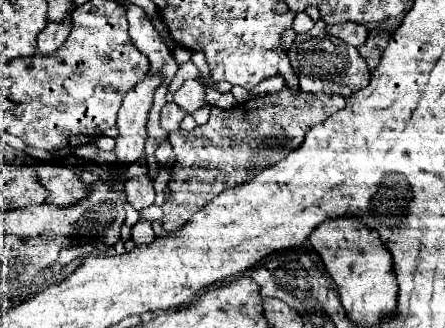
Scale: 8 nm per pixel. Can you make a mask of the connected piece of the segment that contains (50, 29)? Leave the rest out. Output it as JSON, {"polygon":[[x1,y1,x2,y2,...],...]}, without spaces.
{"polygon":[[71,19,65,23,47,23,45,29,37,37,37,53,39,55,53,55,61,49,67,35,71,31]]}

